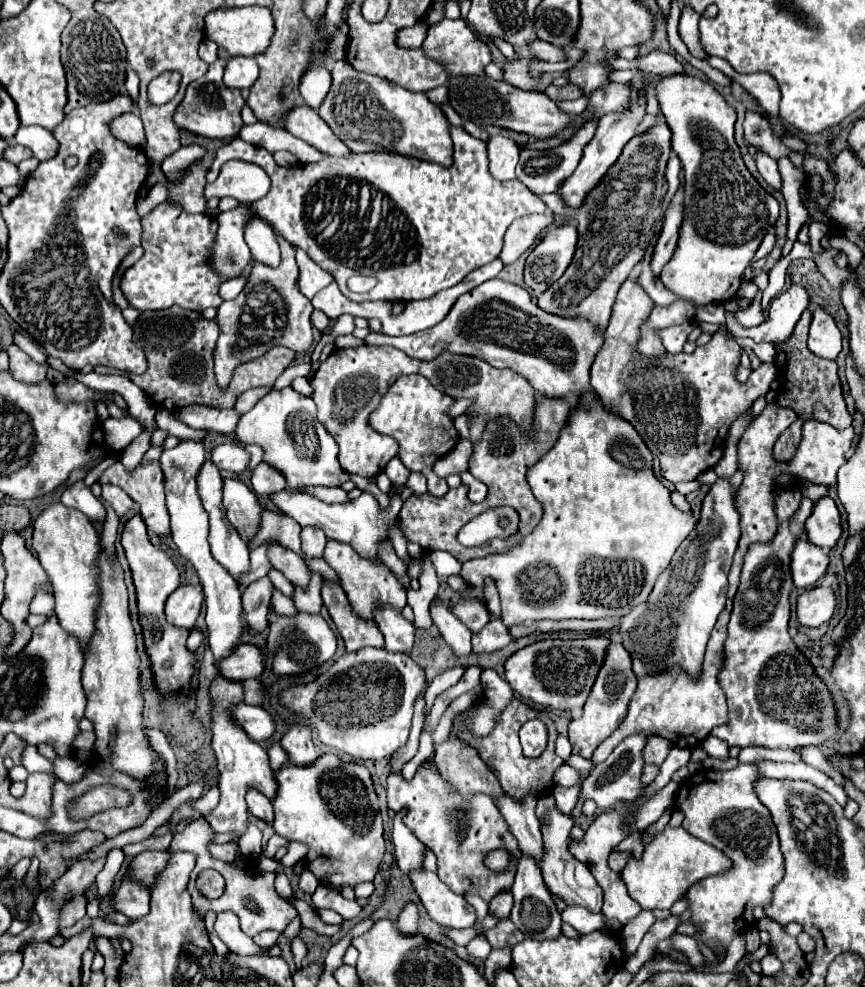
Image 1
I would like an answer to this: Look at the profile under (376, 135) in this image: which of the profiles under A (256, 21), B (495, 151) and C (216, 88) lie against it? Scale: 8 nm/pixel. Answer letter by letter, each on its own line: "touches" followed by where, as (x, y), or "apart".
A: apart
B: apart
C: apart

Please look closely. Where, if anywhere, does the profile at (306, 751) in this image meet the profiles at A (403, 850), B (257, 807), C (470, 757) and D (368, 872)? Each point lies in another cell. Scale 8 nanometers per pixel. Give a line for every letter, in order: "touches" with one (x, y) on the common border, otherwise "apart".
A: apart
B: apart
C: apart
D: touches (305, 764)

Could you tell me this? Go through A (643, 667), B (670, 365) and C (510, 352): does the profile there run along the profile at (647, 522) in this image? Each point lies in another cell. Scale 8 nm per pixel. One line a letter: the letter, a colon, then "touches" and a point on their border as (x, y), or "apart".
A: touches (661, 574)
B: touches (626, 420)
C: touches (583, 396)

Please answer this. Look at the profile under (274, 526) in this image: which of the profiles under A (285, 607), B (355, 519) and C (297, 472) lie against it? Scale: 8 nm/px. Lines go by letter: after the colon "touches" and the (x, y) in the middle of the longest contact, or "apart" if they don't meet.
A: apart
B: touches (290, 518)
C: apart

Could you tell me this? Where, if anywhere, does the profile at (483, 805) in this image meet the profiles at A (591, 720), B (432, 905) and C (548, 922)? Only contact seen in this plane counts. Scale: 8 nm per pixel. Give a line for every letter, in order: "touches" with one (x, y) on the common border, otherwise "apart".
A: apart
B: touches (447, 885)
C: touches (515, 870)

